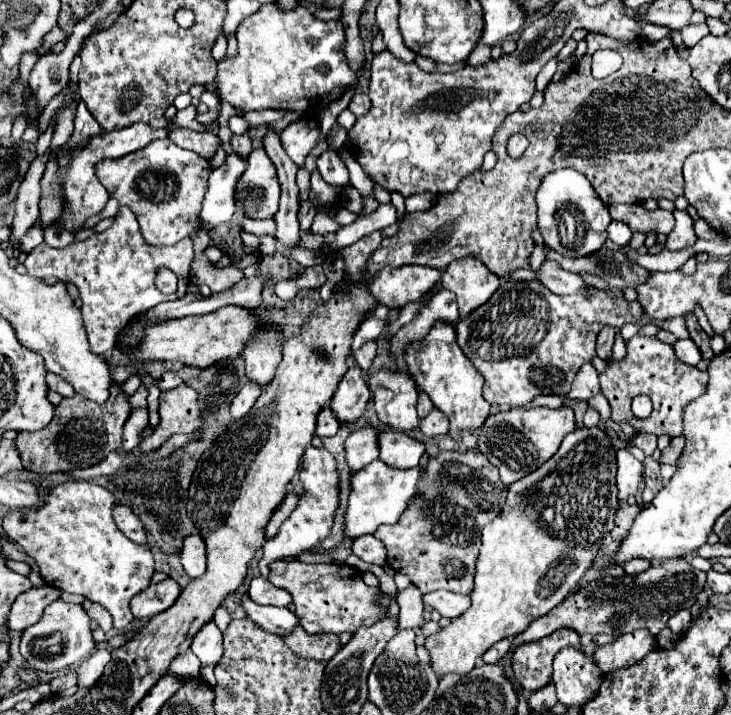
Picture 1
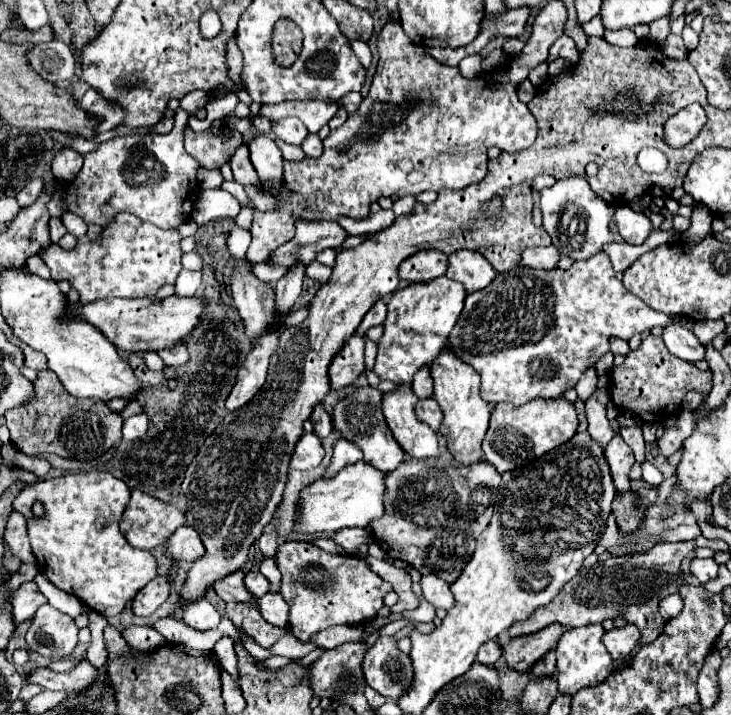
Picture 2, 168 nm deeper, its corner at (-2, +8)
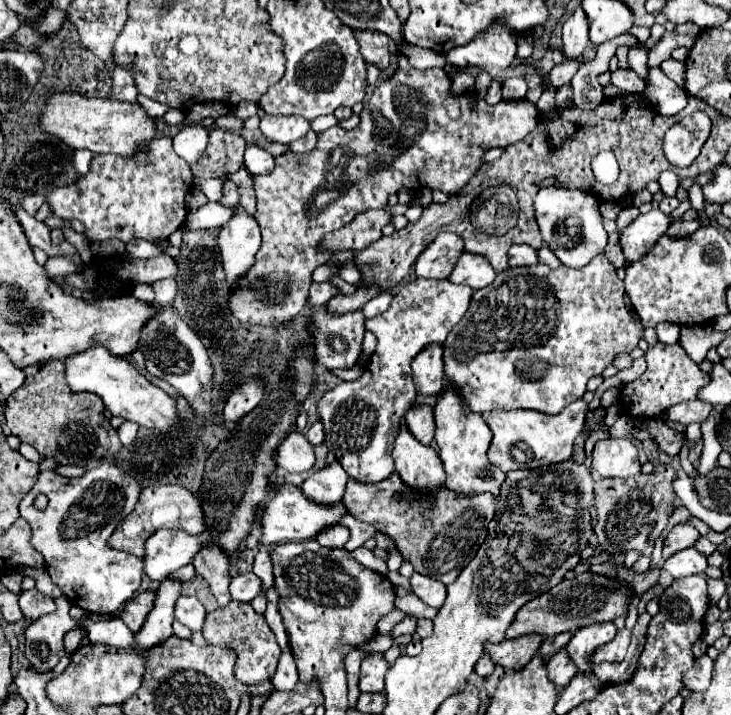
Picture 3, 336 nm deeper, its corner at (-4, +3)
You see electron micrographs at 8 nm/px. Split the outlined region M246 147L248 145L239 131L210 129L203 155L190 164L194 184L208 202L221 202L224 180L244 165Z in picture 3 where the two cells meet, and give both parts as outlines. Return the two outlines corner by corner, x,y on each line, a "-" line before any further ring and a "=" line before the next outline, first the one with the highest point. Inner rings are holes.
210,129
208,143
198,161
190,164
194,178
225,180
244,165
244,154
248,145
239,131
=
194,178
194,184
198,186
198,189
201,189
208,202
221,202
221,199
223,199
224,180
221,178
208,180

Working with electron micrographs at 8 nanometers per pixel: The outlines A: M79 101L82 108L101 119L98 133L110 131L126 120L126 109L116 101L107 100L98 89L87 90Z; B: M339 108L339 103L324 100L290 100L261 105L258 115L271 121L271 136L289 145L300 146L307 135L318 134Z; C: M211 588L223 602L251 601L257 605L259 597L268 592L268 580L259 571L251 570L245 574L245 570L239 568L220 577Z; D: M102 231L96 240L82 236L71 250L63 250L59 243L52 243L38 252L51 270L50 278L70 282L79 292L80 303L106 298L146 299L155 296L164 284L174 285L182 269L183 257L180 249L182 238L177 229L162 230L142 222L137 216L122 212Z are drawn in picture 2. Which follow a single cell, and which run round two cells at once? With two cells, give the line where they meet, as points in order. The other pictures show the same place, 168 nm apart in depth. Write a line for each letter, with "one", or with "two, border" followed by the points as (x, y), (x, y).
A: one
B: two, border (271, 121), (275, 118), (292, 115), (298, 117), (304, 123), (309, 133)
C: two, border (245, 574), (242, 578), (243, 586), (258, 598)
D: one

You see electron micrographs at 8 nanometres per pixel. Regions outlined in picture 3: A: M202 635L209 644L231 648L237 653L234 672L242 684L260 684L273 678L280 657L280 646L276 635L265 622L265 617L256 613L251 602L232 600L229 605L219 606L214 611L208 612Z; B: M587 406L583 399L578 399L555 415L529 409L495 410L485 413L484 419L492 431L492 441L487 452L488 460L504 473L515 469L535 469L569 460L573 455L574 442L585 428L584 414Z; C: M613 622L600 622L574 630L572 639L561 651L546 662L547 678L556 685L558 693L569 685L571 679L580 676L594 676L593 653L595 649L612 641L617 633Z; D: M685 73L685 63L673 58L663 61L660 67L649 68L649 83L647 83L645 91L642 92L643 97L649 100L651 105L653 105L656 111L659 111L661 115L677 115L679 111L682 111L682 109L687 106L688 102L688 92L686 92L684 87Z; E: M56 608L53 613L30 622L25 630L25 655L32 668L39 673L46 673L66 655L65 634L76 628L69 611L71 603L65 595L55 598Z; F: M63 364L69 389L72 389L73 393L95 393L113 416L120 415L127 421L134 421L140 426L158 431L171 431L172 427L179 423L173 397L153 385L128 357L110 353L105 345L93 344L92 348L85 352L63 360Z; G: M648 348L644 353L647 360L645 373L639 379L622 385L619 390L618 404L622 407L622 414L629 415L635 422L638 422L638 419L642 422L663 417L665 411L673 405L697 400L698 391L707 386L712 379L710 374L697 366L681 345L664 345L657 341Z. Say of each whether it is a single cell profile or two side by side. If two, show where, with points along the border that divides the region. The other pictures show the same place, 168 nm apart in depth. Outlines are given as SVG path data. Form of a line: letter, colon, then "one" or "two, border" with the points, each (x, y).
A: one
B: one
C: two, border (564, 648), (567, 656), (575, 665), (577, 673)
D: two, border (660, 65), (660, 68), (671, 79), (683, 86)
E: one
F: one
G: one

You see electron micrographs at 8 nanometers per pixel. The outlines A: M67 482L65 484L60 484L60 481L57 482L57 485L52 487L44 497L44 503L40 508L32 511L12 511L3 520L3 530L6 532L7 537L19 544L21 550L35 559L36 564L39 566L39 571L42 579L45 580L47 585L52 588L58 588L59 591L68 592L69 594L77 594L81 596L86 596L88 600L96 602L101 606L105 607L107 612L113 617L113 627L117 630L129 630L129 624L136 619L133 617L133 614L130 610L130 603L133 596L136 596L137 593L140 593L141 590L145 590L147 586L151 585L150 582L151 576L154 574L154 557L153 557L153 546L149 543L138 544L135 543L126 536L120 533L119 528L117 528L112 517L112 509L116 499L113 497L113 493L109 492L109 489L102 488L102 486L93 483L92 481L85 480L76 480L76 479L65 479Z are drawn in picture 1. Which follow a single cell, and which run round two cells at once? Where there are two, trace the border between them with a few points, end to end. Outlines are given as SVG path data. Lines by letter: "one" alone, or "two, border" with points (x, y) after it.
A: one

